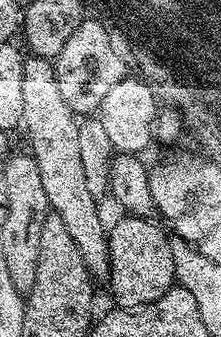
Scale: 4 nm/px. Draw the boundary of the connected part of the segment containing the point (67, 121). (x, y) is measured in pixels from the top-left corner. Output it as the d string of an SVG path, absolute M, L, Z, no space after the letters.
M26 57L23 64L23 116L21 126L29 137L28 149L39 168L39 180L47 191L50 207L67 224L71 240L83 252L83 264L94 280L109 277L109 240L106 223L101 223L89 178L85 175L85 154L81 151L81 126L78 115L67 108L67 100L59 92L59 80L48 58Z

